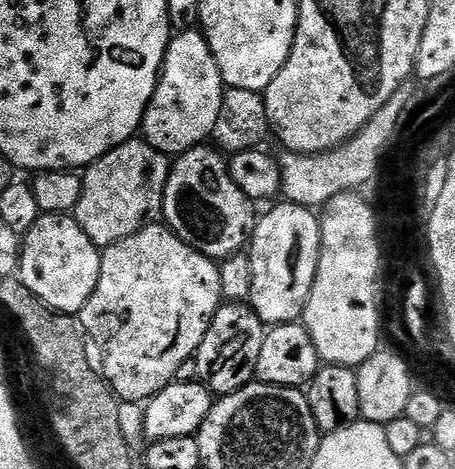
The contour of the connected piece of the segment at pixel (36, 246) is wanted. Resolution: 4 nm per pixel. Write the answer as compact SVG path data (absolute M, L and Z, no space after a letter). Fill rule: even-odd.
M49 212L41 214L22 237L17 277L53 311L77 314L97 286L102 261L101 249L81 230L74 215Z

